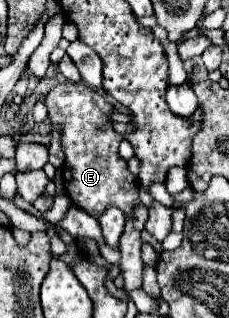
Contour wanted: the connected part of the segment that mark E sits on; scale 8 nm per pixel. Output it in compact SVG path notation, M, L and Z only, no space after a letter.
M63 82L57 84L47 96L45 104L49 108L49 120L55 128L61 128L61 146L65 152L63 164L63 184L71 202L85 212L99 218L103 208L115 204L123 210L125 218L141 204L139 200L139 180L127 168L127 162L119 156L119 144L123 136L113 128L113 106L93 88L83 82Z

